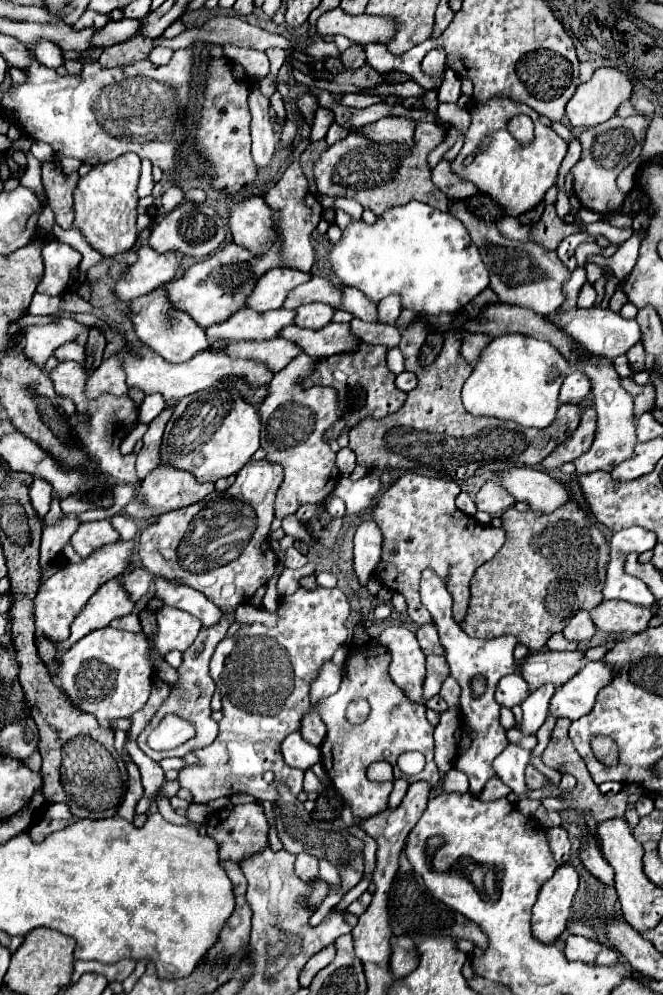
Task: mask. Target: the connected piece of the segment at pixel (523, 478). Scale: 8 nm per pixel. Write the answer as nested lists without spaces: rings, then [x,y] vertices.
[[[509,469],[499,473],[499,477],[517,501],[527,503],[537,513],[553,513],[571,499],[561,483],[537,469]]]

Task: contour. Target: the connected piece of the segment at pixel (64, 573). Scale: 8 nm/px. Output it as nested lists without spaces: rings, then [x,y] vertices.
[[[117,541],[115,545],[107,545],[95,551],[83,563],[71,563],[59,569],[49,579],[45,579],[33,599],[35,637],[47,637],[55,645],[63,643],[69,637],[69,627],[73,619],[83,611],[91,595],[111,577],[117,577],[119,573],[123,573],[123,569],[131,563],[131,555],[133,555],[133,541]]]

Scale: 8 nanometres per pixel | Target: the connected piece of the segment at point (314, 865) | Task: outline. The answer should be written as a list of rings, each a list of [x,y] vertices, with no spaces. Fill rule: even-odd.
[[[299,853],[297,861],[295,861],[295,873],[299,879],[303,881],[311,881],[317,877],[317,869],[319,869],[319,861],[313,855],[307,853]]]

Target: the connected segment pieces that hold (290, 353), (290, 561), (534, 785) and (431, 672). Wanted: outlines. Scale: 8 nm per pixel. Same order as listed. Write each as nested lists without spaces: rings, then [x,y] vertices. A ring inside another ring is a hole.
[[[283,337],[271,341],[237,341],[229,343],[225,351],[231,353],[231,357],[251,357],[255,361],[267,361],[267,365],[275,369],[275,373],[303,353],[299,345]]]
[[[289,547],[289,549],[285,551],[285,565],[287,565],[287,567],[299,569],[299,567],[303,567],[305,563],[307,563],[307,557],[301,555],[295,547]]]
[[[531,764],[525,769],[525,781],[528,789],[541,789],[549,783],[549,779]]]
[[[429,655],[427,657],[427,677],[423,683],[423,699],[429,701],[435,697],[441,689],[441,683],[447,677],[447,661],[443,661],[441,655]]]

